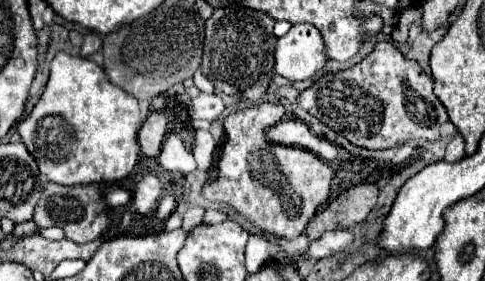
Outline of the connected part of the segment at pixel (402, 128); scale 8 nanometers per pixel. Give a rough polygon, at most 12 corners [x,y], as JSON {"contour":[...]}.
{"contour":[[378,41],[298,105],[352,145],[436,141],[448,113],[416,61]]}

